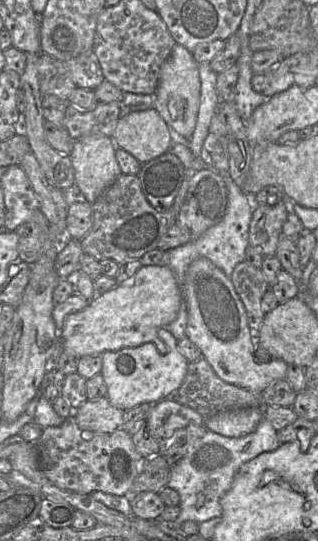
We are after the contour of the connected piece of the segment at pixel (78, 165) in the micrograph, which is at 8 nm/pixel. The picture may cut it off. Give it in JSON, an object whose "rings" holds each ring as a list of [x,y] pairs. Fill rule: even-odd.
{"rings":[[[87,136],[73,142],[69,157],[74,168],[75,183],[91,204],[122,174],[115,156],[116,148],[119,147],[107,136]]]}

